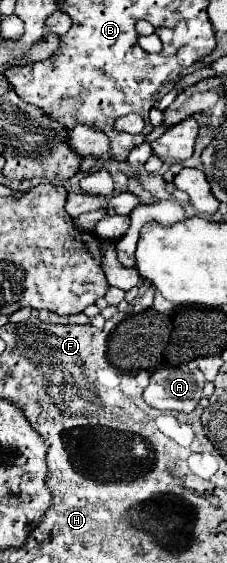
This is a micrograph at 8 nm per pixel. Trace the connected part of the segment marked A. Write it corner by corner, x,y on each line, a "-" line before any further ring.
189,363
157,369
143,391
143,399
159,411
191,413
203,397
203,383
203,373

